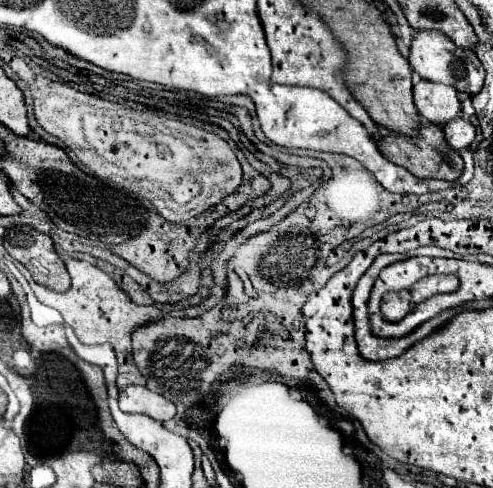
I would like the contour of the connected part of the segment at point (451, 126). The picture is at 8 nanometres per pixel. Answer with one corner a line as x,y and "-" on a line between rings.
455,118
451,122
447,122
443,126
443,132
445,132
445,140
449,142
451,148
455,150
463,150
463,148
469,148
469,144
475,140
475,128
469,120
465,118

